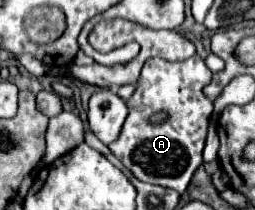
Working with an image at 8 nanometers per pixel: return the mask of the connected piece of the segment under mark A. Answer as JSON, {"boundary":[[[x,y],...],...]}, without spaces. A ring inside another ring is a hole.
{"boundary":[[[195,55],[191,59],[179,61],[179,63],[171,63],[159,57],[147,59],[141,71],[141,77],[137,81],[137,89],[131,95],[131,99],[127,101],[129,107],[129,117],[123,125],[123,131],[119,135],[117,141],[113,141],[109,145],[111,153],[143,183],[153,183],[153,185],[161,185],[161,187],[171,187],[179,193],[183,193],[195,173],[195,169],[203,163],[201,159],[201,151],[205,145],[205,137],[207,137],[207,127],[209,127],[209,117],[213,113],[213,103],[203,95],[203,87],[211,81],[211,71],[205,65],[203,57]],[[155,113],[165,113],[165,121],[161,123],[151,123],[151,117]]]}

